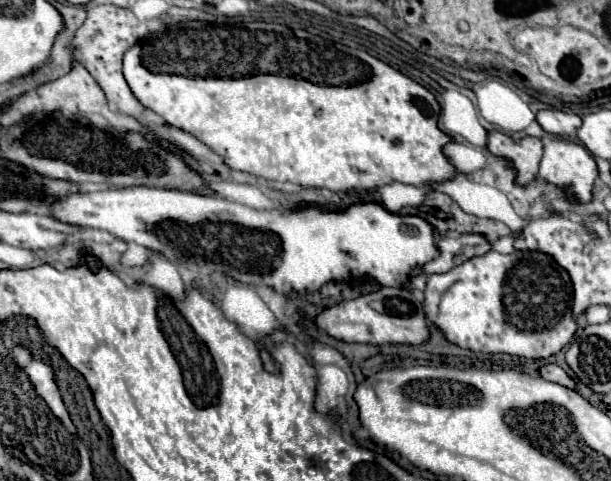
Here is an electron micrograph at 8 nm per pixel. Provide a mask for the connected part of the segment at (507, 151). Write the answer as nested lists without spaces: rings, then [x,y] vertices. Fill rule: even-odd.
[[[490,131],[488,151],[496,157],[510,161],[510,165],[516,171],[516,183],[530,185],[536,179],[540,155],[544,155],[544,145],[536,137],[512,139],[500,131]]]

